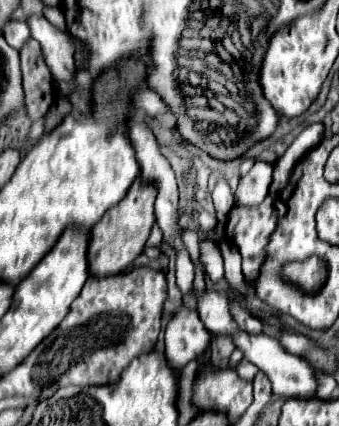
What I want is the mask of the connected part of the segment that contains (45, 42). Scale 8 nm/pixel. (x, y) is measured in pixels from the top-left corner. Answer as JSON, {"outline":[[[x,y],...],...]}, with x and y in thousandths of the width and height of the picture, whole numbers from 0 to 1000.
{"outline":[[[88,38],[77,56],[88,61],[88,89],[112,94],[124,108],[124,131],[153,169],[153,183],[165,192],[212,192],[224,174],[218,169],[224,117],[201,80],[153,61],[130,38]]]}

